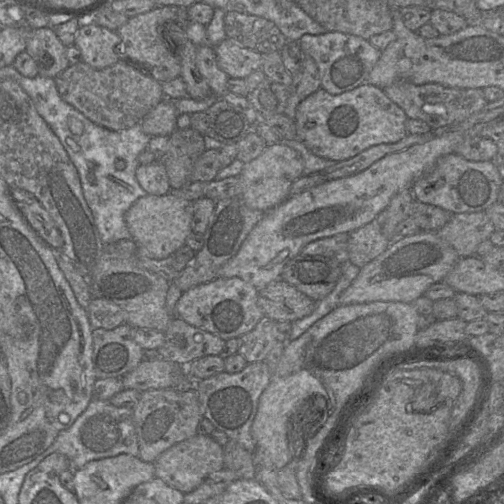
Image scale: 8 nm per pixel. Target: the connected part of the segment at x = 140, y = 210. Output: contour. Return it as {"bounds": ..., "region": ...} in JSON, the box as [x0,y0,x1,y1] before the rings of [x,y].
{"bounds":[124,192,193,258],"region":[[[170,192],[163,196],[148,194],[139,198],[124,215],[131,239],[150,258],[167,258],[185,245],[186,238],[192,232],[193,202],[176,197]]]}

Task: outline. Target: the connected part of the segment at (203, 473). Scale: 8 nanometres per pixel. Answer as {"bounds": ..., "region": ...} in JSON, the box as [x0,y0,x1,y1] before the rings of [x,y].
{"bounds":[153,435,224,494],"region":[[[196,435],[163,452],[153,464],[156,477],[170,487],[187,494],[196,489],[210,474],[224,468],[223,447],[211,436]]]}

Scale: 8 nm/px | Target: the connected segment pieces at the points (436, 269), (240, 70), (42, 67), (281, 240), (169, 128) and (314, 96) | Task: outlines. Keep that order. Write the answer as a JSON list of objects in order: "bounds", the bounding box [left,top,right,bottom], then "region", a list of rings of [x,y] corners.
[{"bounds":[339,231,460,305],"region":[[[421,231],[412,236],[396,237],[378,257],[360,269],[358,276],[342,293],[339,305],[376,301],[412,303],[433,284],[443,281],[460,256],[434,231]]]},{"bounds":[214,38,263,79],"region":[[[225,38],[214,49],[219,68],[230,78],[245,79],[262,67],[263,55],[235,40]]]},{"bounds":[26,27,70,78],"region":[[[55,27],[31,31],[26,52],[35,60],[41,76],[55,78],[70,66],[66,46],[58,38]]]},{"bounds":[217,124,483,290],"region":[[[477,124],[465,131],[446,132],[426,143],[388,154],[360,173],[326,181],[289,197],[275,208],[266,211],[243,241],[236,255],[219,269],[217,276],[238,277],[258,290],[265,288],[280,278],[284,267],[300,255],[306,244],[340,233],[351,233],[370,223],[388,207],[397,193],[412,188],[415,180],[429,172],[440,157],[455,153],[456,147],[465,139],[480,137],[483,127],[483,124]]]},{"bounds":[140,98,178,136],"region":[[[165,98],[140,122],[142,130],[149,136],[171,136],[177,129],[178,111],[174,100]]]},{"bounds":[295,83,407,160],"region":[[[369,83],[332,95],[318,89],[300,102],[295,123],[298,139],[315,155],[334,160],[347,160],[379,144],[396,143],[407,134],[407,116],[383,89]]]}]

